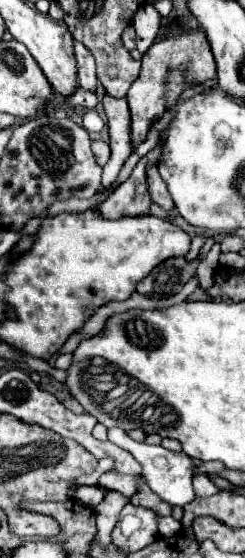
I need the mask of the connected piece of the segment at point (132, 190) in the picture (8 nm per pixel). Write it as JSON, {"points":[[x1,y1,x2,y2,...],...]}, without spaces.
{"points":[[160,140,160,144,140,160,140,164,132,170,130,178,100,206,100,214,104,218,118,218,118,216,142,216,148,214,150,208,150,200,148,200,148,190,144,186,144,166,148,162,158,162,162,156,162,146,164,142]]}

